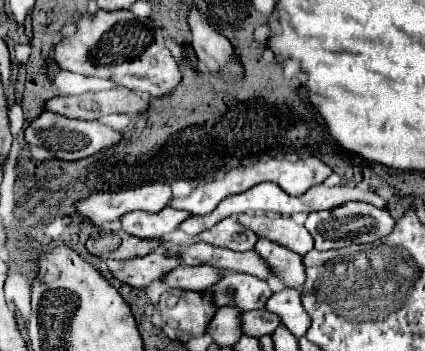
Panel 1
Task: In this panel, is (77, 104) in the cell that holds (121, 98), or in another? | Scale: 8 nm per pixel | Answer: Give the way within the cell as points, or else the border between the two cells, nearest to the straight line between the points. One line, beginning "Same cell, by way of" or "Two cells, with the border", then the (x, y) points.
Same cell, by way of (96, 98)

